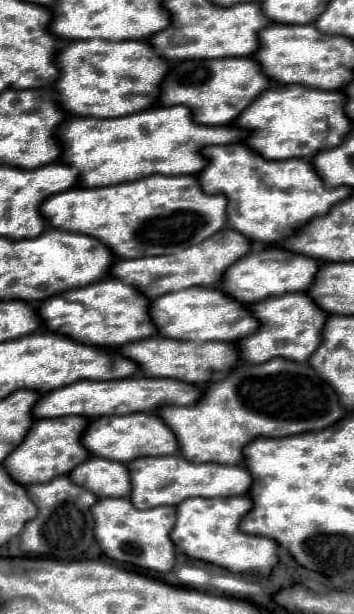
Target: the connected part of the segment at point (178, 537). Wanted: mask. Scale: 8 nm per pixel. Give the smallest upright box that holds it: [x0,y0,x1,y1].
[170,497,278,577]

